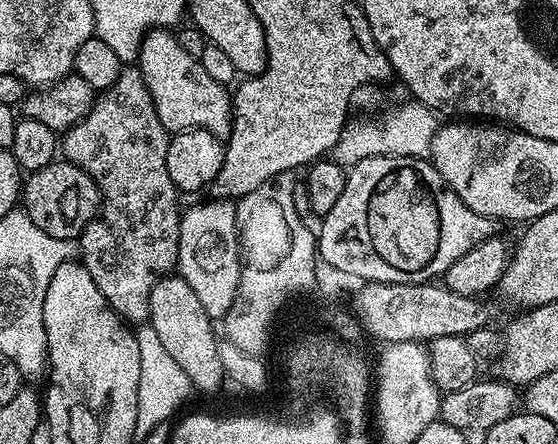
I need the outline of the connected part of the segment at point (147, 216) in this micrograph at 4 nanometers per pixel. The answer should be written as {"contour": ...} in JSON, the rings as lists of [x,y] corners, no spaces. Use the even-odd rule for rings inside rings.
{"contour":[[[125,68],[122,69],[121,75],[115,80],[115,84],[111,84],[106,90],[100,91],[100,93],[96,95],[93,107],[87,112],[87,116],[85,118],[80,118],[72,128],[64,131],[63,137],[59,142],[64,157],[72,162],[73,165],[79,167],[83,172],[87,172],[87,176],[91,176],[91,180],[95,180],[95,184],[101,193],[99,220],[89,222],[85,225],[84,232],[79,235],[80,261],[87,268],[87,272],[91,272],[91,280],[95,280],[99,292],[103,292],[103,296],[107,300],[109,307],[111,307],[121,319],[129,324],[134,324],[133,322],[142,322],[142,324],[148,323],[149,313],[151,312],[151,288],[155,288],[155,284],[160,278],[174,273],[173,265],[175,265],[176,262],[178,265],[179,255],[182,253],[182,211],[180,209],[177,210],[179,191],[175,183],[171,180],[170,174],[167,172],[167,148],[169,147],[170,137],[170,131],[165,130],[163,124],[159,120],[159,112],[155,112],[155,104],[151,100],[151,92],[147,92],[147,84],[143,80],[140,69]]]}

